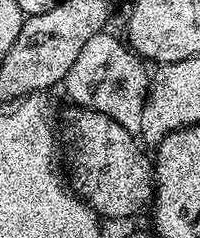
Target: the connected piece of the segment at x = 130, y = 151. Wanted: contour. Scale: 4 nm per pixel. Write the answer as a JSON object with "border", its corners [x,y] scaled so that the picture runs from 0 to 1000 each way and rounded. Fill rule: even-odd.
{"border":[[[370,450],[355,454],[355,462],[350,529],[340,529],[330,542],[330,576],[320,559],[325,605],[330,592],[340,605],[350,605],[350,727],[340,710],[340,773],[350,790],[365,794],[370,807],[385,811],[390,824],[405,828],[410,840],[425,845],[475,895],[490,899],[495,916],[530,920],[530,912],[555,912],[560,924],[590,929],[605,920],[605,912],[680,908],[685,895],[725,870],[725,861],[735,874],[735,866],[745,866],[770,836],[770,786],[780,773],[770,756],[770,697],[755,664],[740,655],[740,643],[730,660],[730,643],[720,634],[730,626],[700,605],[695,580],[675,571],[675,563],[620,550],[620,534],[600,534],[600,517],[580,517],[570,500],[540,500],[540,483],[520,483],[500,466],[460,466],[455,458],[420,458],[405,450]]]}

